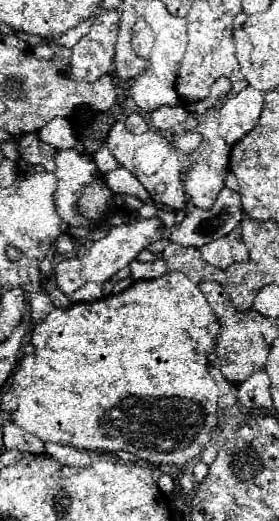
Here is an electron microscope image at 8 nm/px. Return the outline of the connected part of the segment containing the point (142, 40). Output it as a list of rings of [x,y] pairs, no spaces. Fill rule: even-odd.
[[[140,19],[132,29],[132,47],[140,57],[148,57],[148,53],[152,51],[152,45],[154,45],[154,33],[150,31],[148,23]]]

